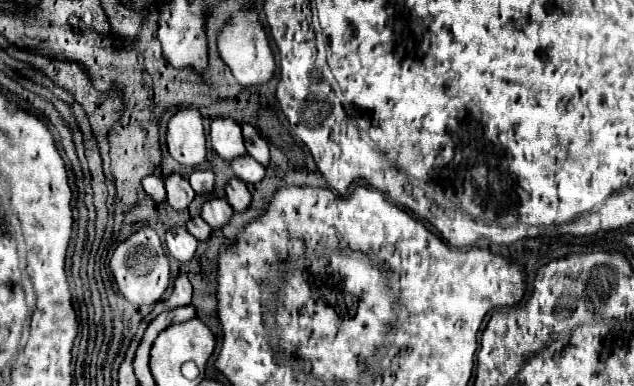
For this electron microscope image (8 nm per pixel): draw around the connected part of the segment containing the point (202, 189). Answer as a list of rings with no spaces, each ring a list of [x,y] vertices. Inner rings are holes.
[[[193,170],[189,174],[189,184],[197,194],[209,194],[213,190],[213,172],[211,170]]]

